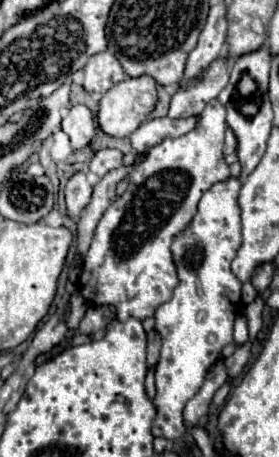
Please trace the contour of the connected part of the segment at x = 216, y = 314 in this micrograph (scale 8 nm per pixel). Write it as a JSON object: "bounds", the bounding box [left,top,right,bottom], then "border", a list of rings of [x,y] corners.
{"bounds":[152,178,242,438],"border":[[[228,178],[224,182],[216,182],[198,204],[198,212],[192,218],[192,222],[174,236],[172,242],[172,258],[178,270],[178,286],[174,288],[174,294],[168,302],[156,308],[154,320],[156,330],[162,338],[160,348],[160,360],[156,364],[156,418],[152,422],[152,434],[162,438],[180,438],[186,432],[184,426],[184,406],[186,402],[200,390],[204,376],[208,368],[220,358],[220,350],[226,344],[232,344],[232,326],[236,320],[236,308],[240,302],[240,290],[242,282],[234,276],[230,270],[230,262],[234,260],[240,242],[242,242],[242,224],[240,224],[240,210],[238,210],[238,190],[242,188],[242,182],[238,178]]]}

